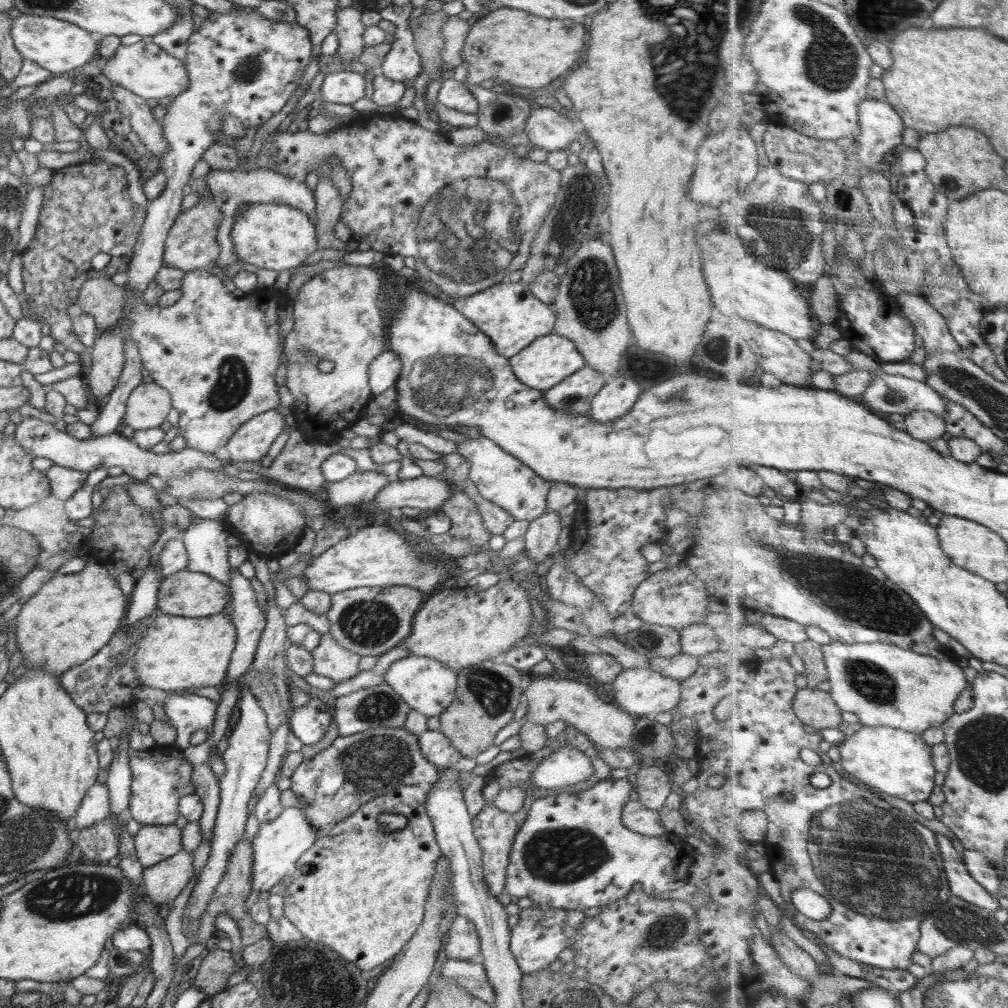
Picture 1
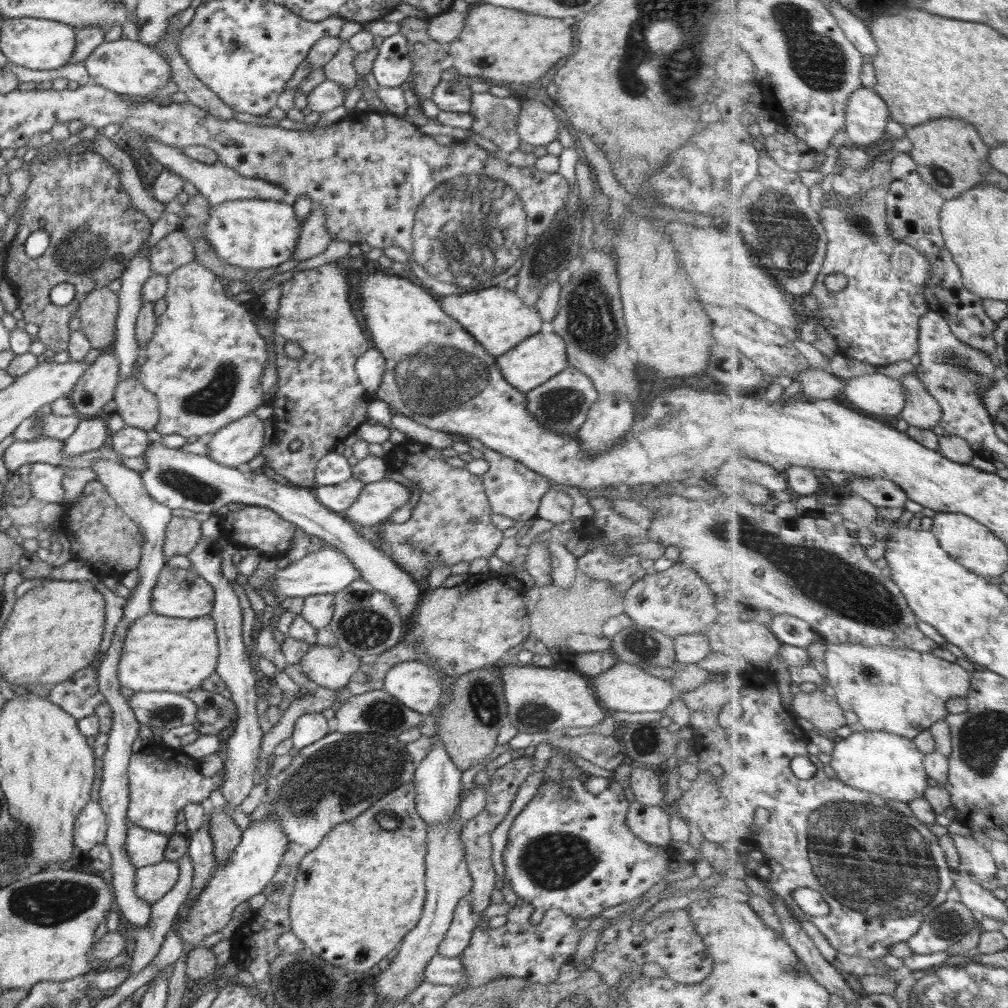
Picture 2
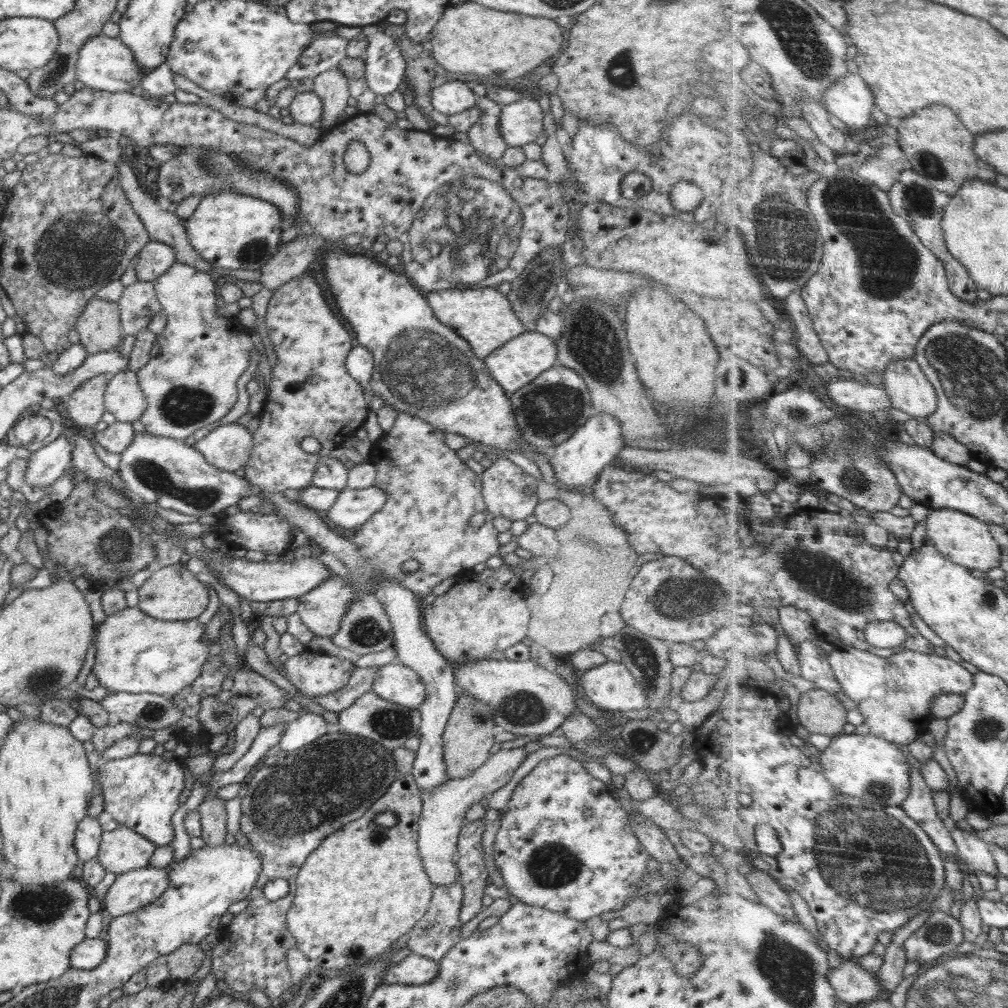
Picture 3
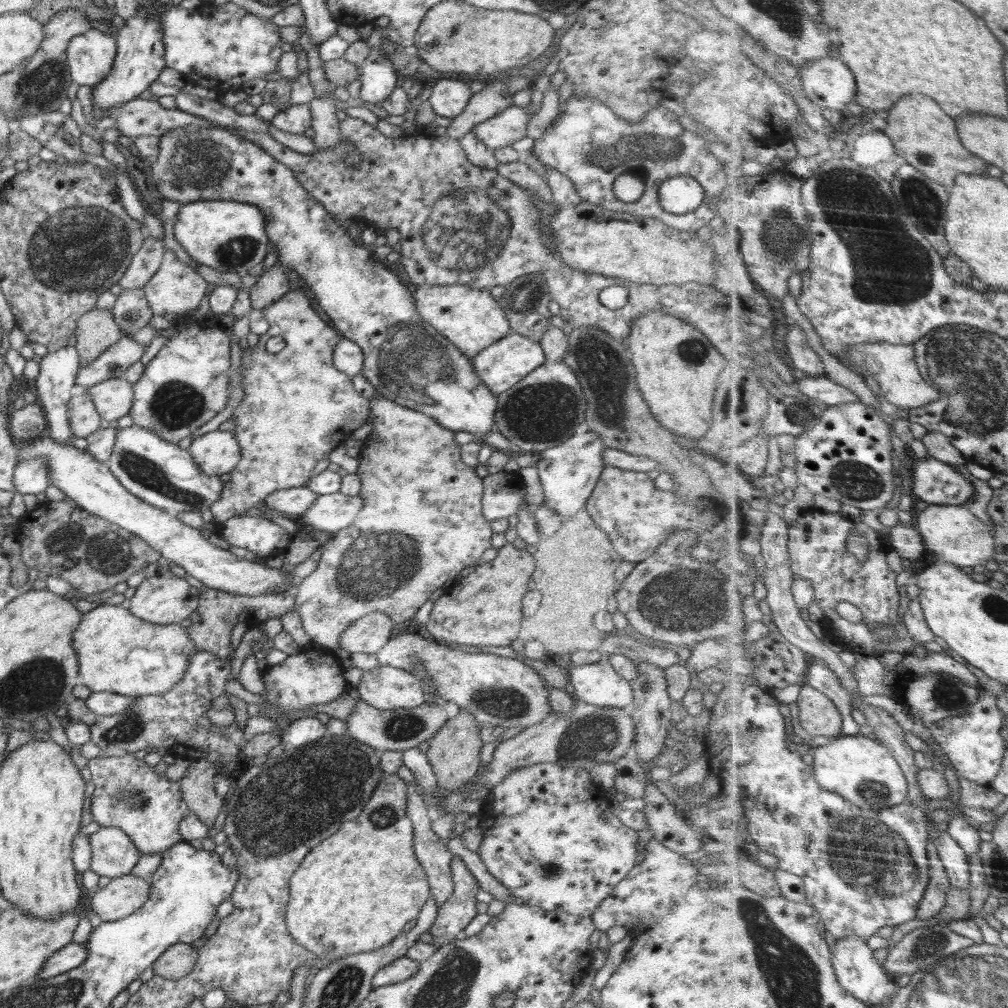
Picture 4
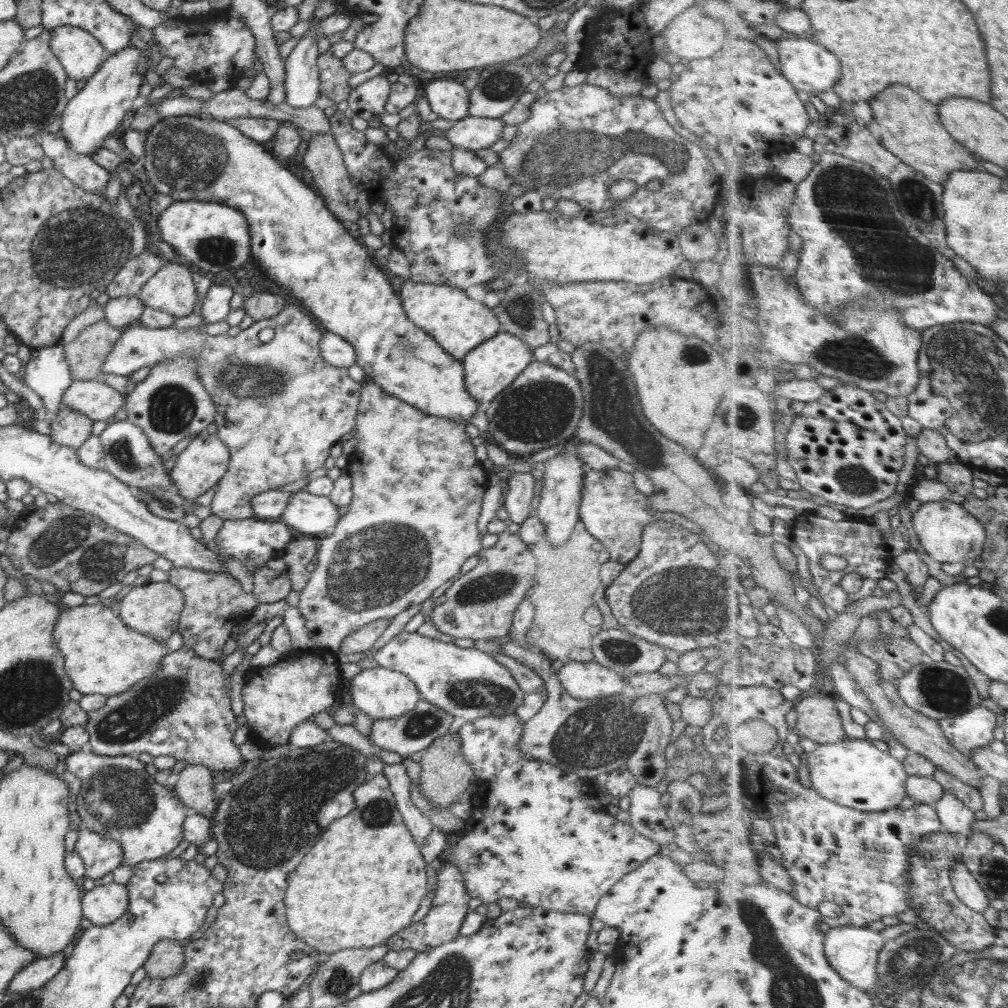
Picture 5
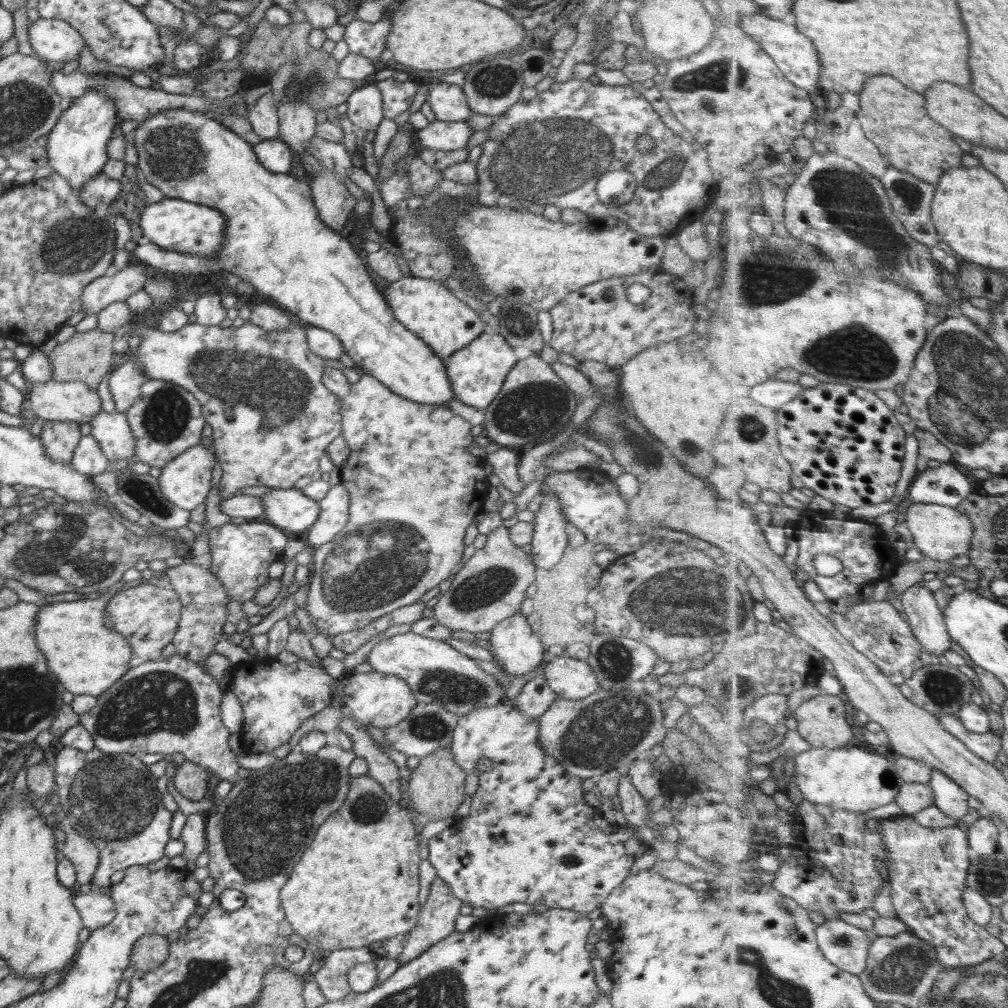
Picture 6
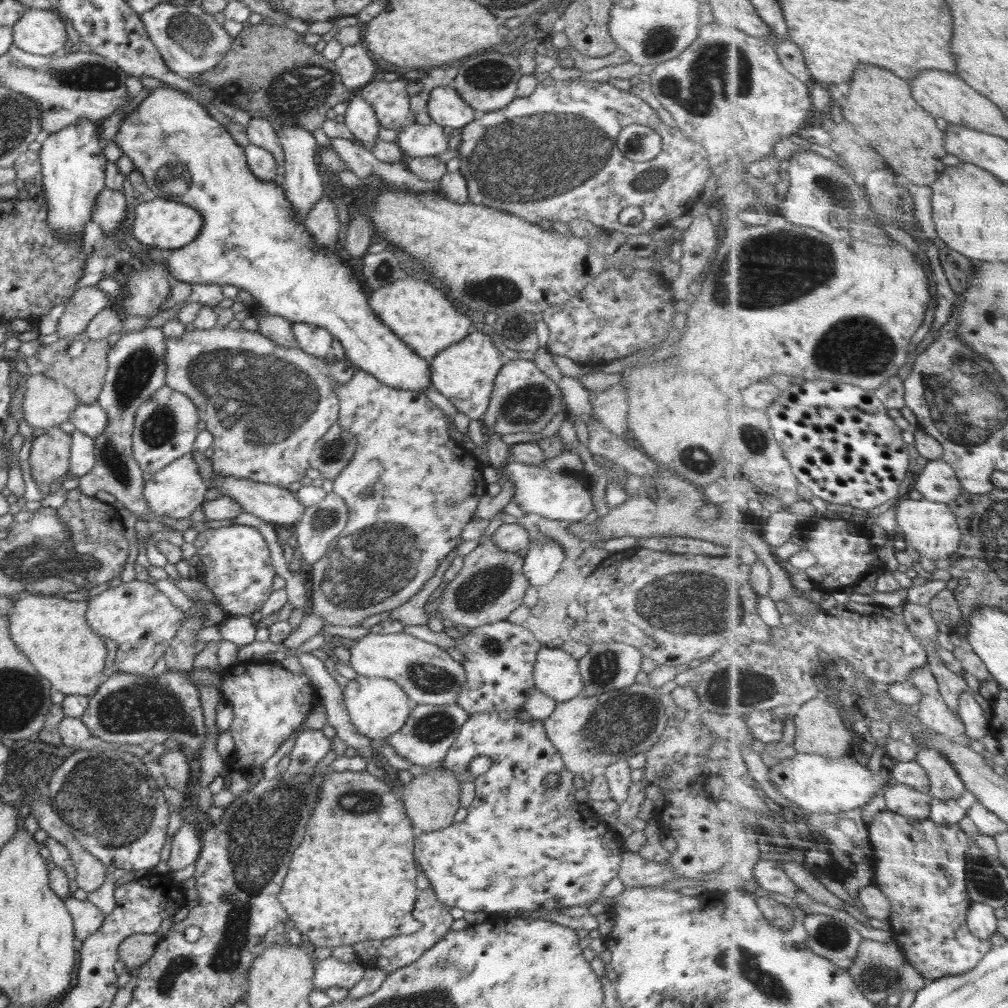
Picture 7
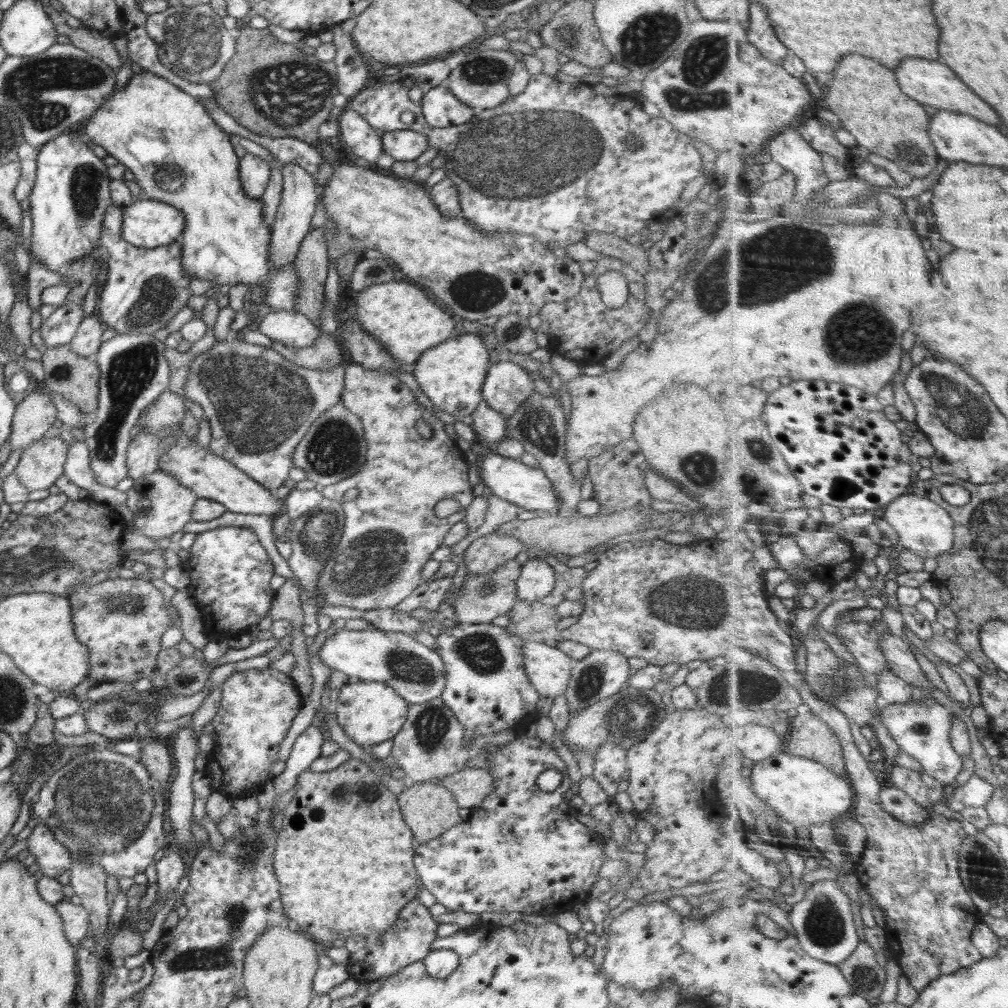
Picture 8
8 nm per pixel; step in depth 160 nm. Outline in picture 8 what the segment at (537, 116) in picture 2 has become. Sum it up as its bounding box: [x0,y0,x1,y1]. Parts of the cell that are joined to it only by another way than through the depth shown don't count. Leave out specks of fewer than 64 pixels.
[381,130,429,161]

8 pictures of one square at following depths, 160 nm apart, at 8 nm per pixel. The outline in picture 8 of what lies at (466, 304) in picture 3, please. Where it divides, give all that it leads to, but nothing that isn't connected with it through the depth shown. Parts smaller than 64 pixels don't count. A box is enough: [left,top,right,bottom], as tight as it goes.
[355,280,455,371]

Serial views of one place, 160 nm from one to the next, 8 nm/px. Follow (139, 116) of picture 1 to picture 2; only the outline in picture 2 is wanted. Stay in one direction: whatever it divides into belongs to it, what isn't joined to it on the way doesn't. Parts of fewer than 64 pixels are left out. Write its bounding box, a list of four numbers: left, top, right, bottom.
[138,134,285,205]

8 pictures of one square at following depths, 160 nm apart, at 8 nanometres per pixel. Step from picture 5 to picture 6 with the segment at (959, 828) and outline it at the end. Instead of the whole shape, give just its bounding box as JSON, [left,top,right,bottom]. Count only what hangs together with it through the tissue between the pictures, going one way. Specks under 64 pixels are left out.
[930,769,971,823]

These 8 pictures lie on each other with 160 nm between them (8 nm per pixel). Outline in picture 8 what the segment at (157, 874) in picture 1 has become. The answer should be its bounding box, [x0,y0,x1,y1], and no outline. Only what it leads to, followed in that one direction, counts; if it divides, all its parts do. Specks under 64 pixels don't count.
[55,899,89,948]

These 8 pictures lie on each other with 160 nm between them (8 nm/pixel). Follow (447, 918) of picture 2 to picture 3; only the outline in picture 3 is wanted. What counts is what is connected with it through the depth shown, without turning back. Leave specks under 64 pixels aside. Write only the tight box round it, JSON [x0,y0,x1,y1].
[417,747,527,887]

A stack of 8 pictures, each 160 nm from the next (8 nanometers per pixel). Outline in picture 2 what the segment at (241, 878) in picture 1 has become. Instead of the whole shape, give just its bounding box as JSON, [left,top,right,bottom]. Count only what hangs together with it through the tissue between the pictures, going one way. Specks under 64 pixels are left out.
[209,810,242,865]

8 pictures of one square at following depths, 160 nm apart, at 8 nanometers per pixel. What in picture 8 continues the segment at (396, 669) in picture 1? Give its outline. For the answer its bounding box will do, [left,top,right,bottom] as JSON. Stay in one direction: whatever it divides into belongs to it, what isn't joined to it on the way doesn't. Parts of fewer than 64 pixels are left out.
[332,680,408,749]

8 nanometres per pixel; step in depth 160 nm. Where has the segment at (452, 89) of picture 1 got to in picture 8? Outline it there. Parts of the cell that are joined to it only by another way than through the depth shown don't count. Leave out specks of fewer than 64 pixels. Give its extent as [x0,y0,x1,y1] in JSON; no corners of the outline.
[420,85,475,129]

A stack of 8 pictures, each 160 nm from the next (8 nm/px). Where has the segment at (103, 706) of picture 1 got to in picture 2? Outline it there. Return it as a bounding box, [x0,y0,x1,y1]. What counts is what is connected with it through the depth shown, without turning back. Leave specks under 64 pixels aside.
[48,660,106,719]

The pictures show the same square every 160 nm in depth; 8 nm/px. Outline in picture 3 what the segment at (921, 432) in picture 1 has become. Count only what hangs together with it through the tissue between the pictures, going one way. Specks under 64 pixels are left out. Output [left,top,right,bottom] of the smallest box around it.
[880,360,939,418]

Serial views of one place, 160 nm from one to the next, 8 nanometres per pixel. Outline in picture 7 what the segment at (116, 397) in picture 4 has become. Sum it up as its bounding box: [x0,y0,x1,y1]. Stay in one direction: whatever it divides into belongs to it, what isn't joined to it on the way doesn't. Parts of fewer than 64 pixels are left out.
[23,373,78,433]

